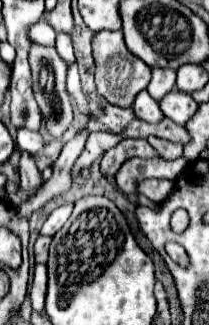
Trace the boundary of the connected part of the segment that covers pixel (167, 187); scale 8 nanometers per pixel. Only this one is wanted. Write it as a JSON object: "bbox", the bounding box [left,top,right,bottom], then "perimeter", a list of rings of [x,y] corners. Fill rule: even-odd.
{"bbox":[137,179,173,201],"perimeter":[[[145,179],[141,181],[141,185],[137,187],[137,193],[149,197],[151,201],[165,201],[169,197],[169,193],[173,191],[173,181],[167,181],[167,179]]]}

